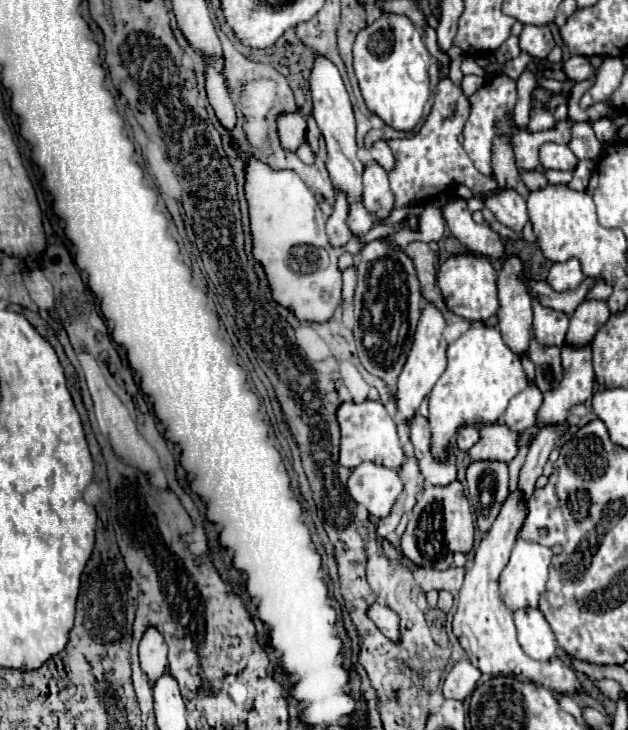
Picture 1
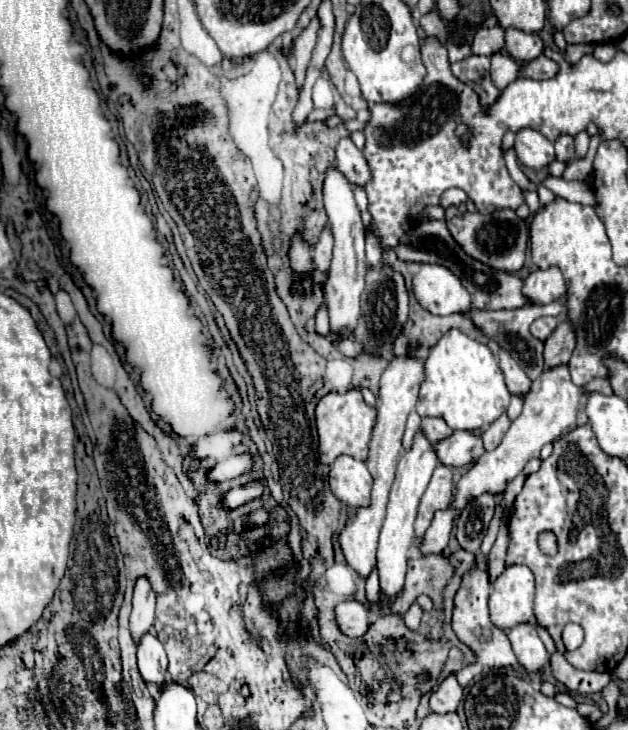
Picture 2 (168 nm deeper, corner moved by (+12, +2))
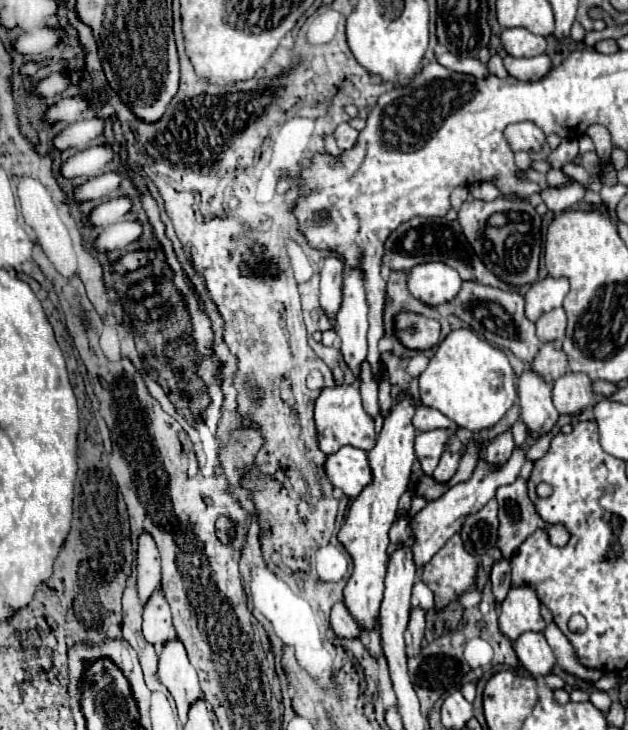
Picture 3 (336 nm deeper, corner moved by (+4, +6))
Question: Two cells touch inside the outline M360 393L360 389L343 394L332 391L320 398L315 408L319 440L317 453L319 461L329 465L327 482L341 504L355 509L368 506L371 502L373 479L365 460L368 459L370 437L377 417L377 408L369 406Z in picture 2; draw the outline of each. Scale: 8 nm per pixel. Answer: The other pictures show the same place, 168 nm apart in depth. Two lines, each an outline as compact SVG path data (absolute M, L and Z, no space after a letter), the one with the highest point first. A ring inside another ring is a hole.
M348 390L343 394L329 392L320 398L315 408L316 428L319 444L317 453L319 461L330 465L341 454L352 456L356 460L368 459L369 442L372 429L376 425L377 408L365 402L359 390Z
M341 454L329 465L327 482L345 507L358 509L370 505L373 479L365 461Z

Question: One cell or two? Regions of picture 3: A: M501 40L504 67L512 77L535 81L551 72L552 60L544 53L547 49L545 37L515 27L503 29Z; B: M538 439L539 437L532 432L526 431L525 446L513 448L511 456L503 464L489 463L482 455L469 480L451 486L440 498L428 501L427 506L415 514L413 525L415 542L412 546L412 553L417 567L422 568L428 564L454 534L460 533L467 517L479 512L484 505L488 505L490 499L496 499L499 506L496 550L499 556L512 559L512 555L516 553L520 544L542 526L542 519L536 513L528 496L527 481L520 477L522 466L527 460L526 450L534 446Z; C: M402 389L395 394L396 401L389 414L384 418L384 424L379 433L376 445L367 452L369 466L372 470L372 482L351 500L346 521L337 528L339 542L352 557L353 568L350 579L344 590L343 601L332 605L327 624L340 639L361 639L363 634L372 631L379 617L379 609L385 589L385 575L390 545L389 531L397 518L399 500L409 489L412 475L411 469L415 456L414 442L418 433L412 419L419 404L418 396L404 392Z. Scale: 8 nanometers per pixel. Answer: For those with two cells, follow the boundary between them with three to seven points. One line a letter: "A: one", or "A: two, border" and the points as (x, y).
A: two, border (504, 54), (515, 57), (544, 54)
B: two, border (519, 477), (510, 483), (502, 485), (495, 492), (495, 498)
C: two, border (343, 601), (345, 607), (364, 633)

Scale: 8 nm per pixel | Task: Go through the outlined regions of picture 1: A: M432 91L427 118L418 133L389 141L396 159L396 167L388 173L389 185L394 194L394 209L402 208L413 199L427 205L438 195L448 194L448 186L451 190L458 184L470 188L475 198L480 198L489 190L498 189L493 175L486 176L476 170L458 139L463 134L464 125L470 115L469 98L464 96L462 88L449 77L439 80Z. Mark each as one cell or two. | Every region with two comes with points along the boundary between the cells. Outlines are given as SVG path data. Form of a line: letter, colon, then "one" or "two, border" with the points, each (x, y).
A: one

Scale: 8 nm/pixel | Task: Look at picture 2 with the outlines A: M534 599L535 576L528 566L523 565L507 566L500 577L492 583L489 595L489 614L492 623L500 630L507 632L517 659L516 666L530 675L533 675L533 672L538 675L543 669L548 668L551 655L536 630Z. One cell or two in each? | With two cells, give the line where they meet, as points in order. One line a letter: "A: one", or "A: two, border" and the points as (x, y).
A: two, border (534, 622), (518, 623), (507, 632)

